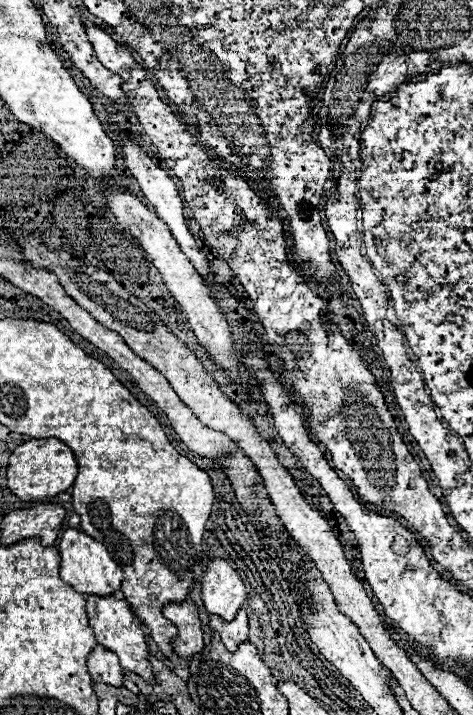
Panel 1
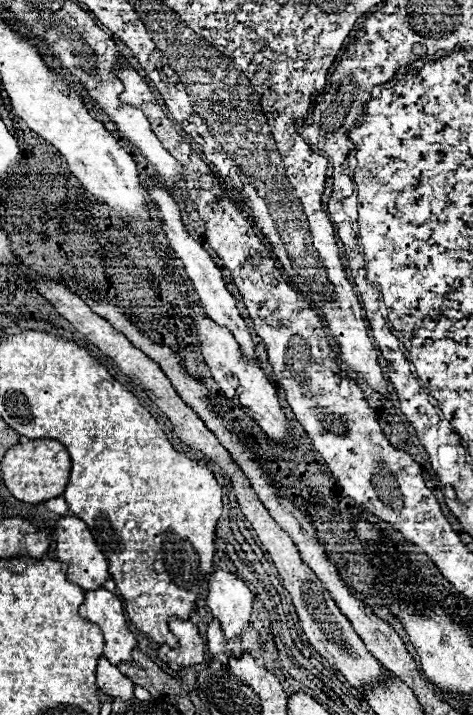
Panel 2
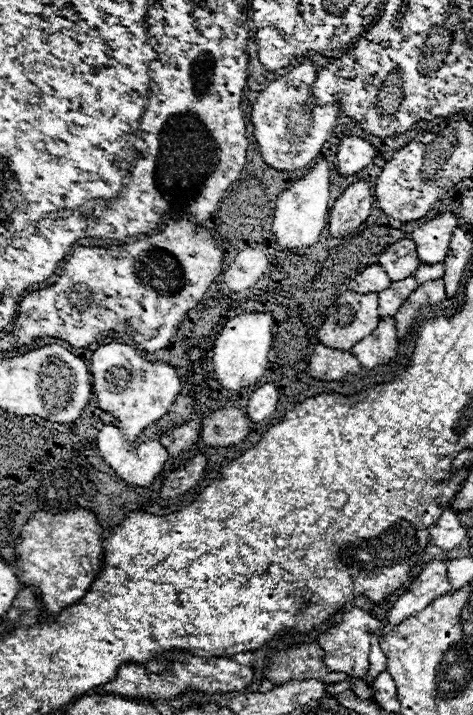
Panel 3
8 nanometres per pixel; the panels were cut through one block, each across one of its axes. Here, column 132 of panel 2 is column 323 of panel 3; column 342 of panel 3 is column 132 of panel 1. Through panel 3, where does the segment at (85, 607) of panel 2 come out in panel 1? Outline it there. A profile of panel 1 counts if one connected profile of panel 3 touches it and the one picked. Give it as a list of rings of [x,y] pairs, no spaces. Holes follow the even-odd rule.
[[[88,596],[86,612],[88,612],[88,620],[90,620],[90,626],[94,628],[98,644],[102,644],[104,648],[110,648],[112,652],[116,652],[124,670],[142,676],[148,684],[154,684],[154,672],[152,672],[152,666],[148,662],[150,648],[146,644],[146,636],[140,630],[142,622],[130,610],[128,602],[126,600],[116,600],[114,596],[108,596],[108,598]]]

